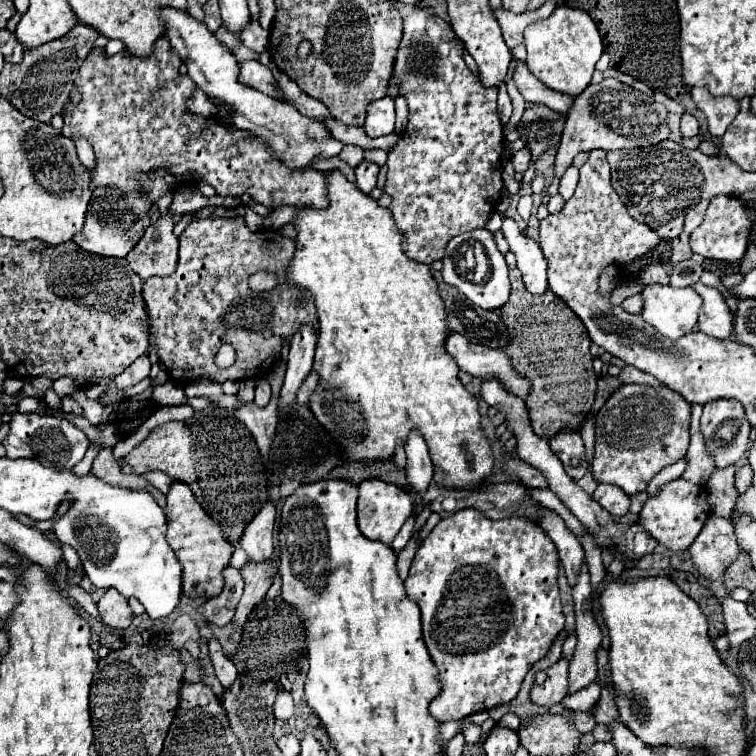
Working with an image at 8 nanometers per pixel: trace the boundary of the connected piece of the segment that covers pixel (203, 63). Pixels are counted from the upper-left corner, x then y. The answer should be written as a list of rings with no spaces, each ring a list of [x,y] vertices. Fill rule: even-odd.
[[[165,7],[159,15],[167,23],[167,37],[173,45],[173,51],[179,53],[179,57],[187,65],[189,77],[195,81],[195,85],[203,89],[211,99],[223,99],[225,105],[219,109],[219,113],[233,117],[237,129],[251,131],[265,143],[269,143],[273,153],[281,157],[283,165],[291,169],[307,169],[313,159],[329,159],[341,153],[343,143],[337,141],[323,123],[313,117],[301,115],[297,109],[293,109],[293,105],[285,101],[273,99],[265,93],[241,85],[237,79],[239,67],[233,53],[215,39],[215,35],[205,27],[205,23],[199,23],[191,15],[171,7]]]

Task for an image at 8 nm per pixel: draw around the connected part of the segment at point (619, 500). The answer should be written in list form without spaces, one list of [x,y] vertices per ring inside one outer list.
[[[599,483],[599,487],[593,493],[593,499],[603,509],[607,509],[611,515],[623,517],[629,511],[629,495],[621,487],[617,487],[617,485]]]

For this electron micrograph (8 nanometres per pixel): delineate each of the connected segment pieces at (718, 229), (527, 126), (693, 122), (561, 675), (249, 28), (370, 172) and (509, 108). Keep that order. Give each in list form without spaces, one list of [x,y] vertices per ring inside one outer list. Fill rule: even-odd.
[[[717,195],[709,203],[705,221],[691,233],[691,249],[693,253],[699,253],[707,259],[741,261],[747,251],[749,233],[753,225],[755,225],[755,213],[749,211],[741,199],[729,195]]]
[[[531,105],[523,113],[519,123],[519,135],[531,149],[533,161],[537,161],[547,149],[559,145],[563,127],[565,117],[561,117],[561,113],[551,111],[545,105]]]
[[[685,113],[685,115],[681,117],[681,133],[683,133],[685,139],[697,137],[697,135],[699,135],[699,121],[697,121],[693,115]]]
[[[561,657],[553,667],[547,669],[547,681],[531,689],[531,701],[535,705],[555,705],[567,695],[567,667],[569,661]]]
[[[249,19],[249,23],[245,25],[245,29],[243,29],[241,35],[239,35],[241,43],[243,43],[245,47],[257,51],[257,53],[265,51],[265,47],[267,47],[267,37],[269,37],[269,33],[267,33],[257,21],[253,21],[253,19]]]
[[[361,161],[355,167],[355,175],[357,175],[357,187],[363,193],[371,193],[371,189],[375,189],[377,185],[377,173],[379,173],[379,165],[371,163],[371,161]]]
[[[501,83],[498,87],[497,113],[500,121],[506,124],[513,112],[513,106],[509,98],[507,87],[505,83]]]

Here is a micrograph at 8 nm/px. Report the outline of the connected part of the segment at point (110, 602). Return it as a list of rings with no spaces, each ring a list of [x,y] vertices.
[[[115,589],[105,591],[105,595],[97,603],[97,609],[99,609],[99,615],[103,617],[103,621],[107,625],[111,625],[113,629],[127,629],[131,625],[133,613],[129,609],[129,603]]]

